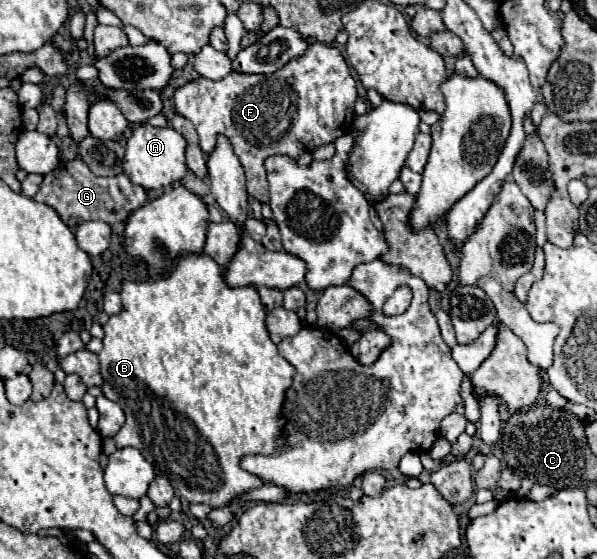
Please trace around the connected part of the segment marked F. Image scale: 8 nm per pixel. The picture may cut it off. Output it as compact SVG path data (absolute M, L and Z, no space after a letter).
M312 43L302 57L288 61L280 71L272 75L244 75L232 71L220 81L210 81L204 77L190 81L174 93L174 105L176 113L184 115L194 123L200 137L200 149L204 153L210 153L216 147L216 133L224 133L228 137L236 157L244 167L248 193L260 203L268 203L268 181L264 161L272 155L288 155L296 161L302 153L312 153L320 145L334 143L338 137L350 133L356 97L356 81L350 75L340 51L332 45Z

